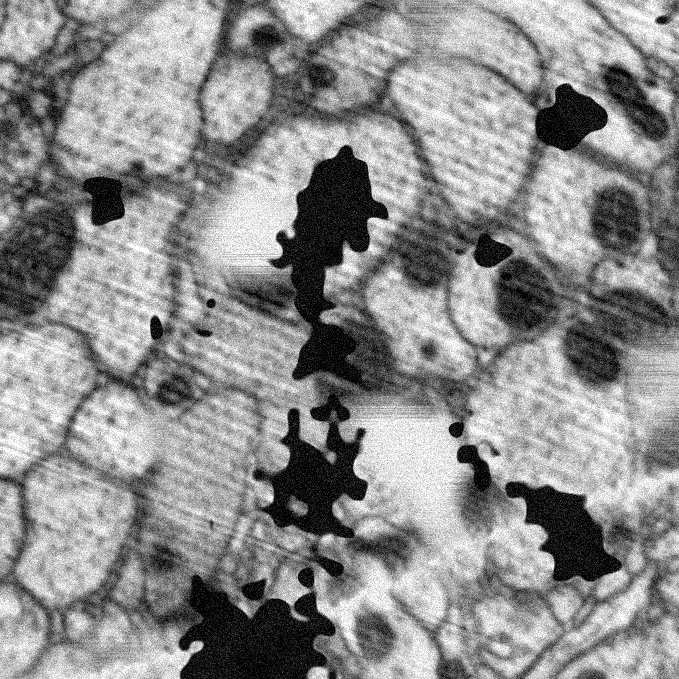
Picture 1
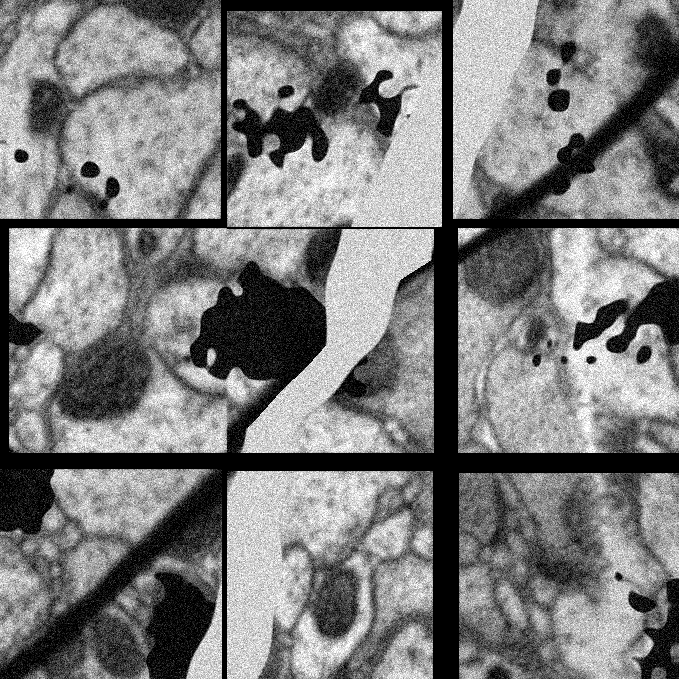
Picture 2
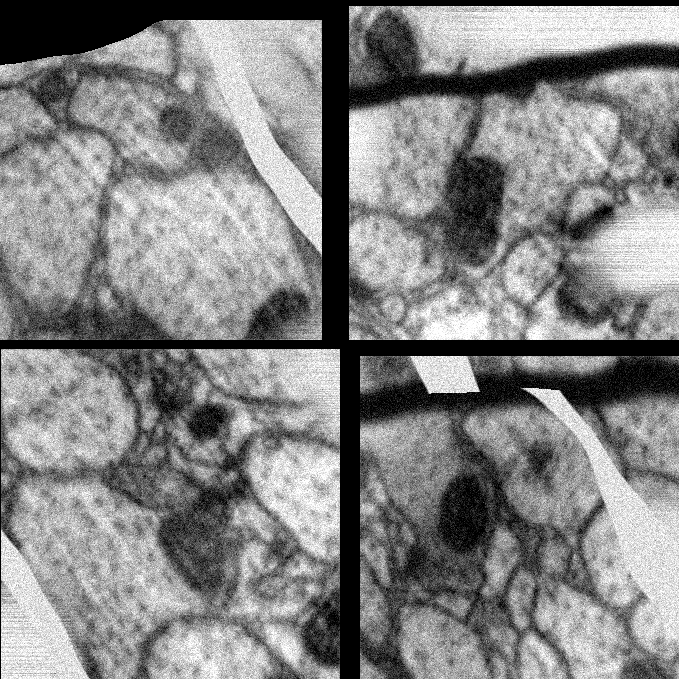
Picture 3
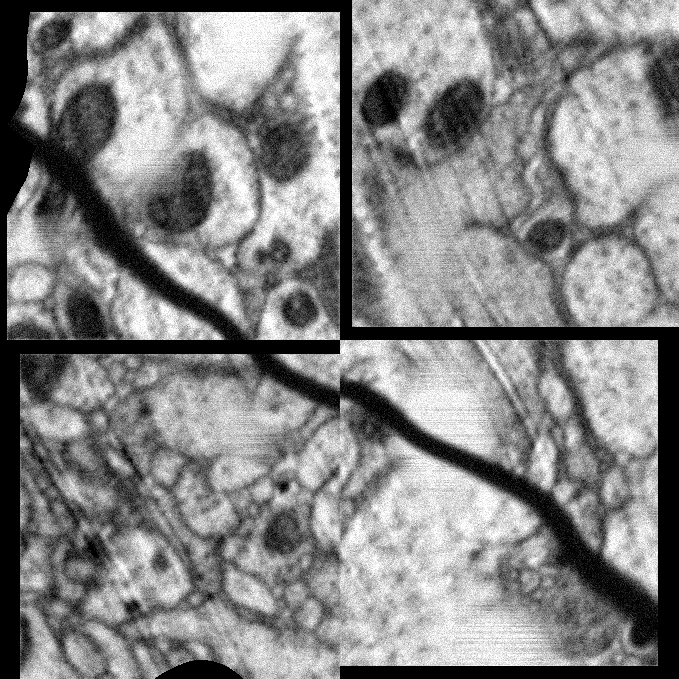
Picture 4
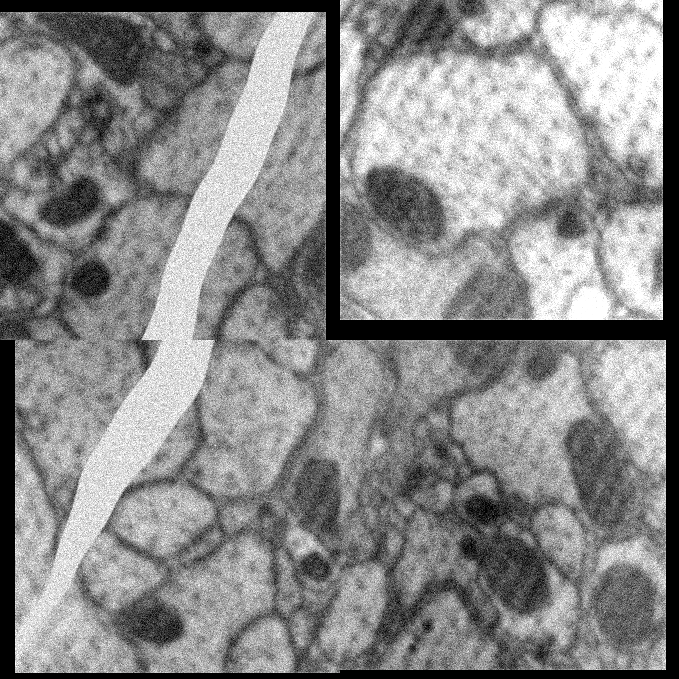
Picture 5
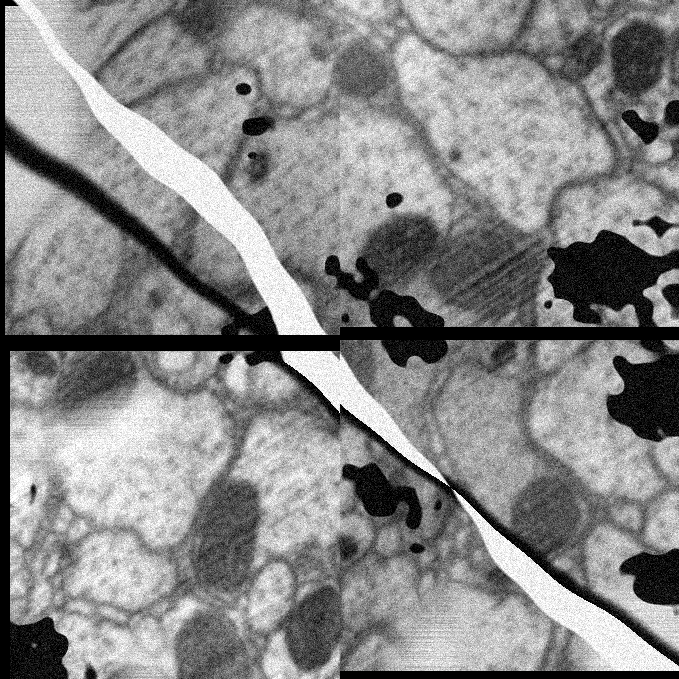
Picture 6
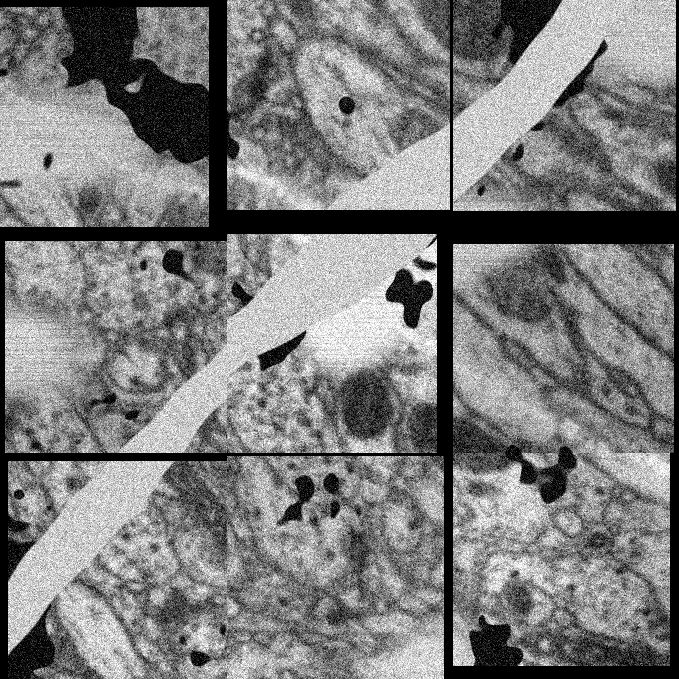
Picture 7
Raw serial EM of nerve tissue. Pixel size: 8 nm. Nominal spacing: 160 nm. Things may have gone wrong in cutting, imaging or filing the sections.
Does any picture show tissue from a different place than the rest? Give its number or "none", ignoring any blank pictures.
7

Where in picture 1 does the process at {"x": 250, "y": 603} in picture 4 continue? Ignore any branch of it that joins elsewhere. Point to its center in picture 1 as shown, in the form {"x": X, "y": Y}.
{"x": 618, "y": 613}

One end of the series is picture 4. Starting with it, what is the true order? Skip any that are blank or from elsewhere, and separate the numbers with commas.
4, 1, 3, 5, 6, 2

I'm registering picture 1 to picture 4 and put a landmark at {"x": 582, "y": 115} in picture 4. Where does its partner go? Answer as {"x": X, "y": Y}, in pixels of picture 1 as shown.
{"x": 138, "y": 278}

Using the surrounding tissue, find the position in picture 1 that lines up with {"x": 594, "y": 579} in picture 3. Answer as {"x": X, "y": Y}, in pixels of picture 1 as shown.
{"x": 37, "y": 635}

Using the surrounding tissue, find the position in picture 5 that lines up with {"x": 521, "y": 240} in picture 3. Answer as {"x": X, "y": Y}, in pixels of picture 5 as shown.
{"x": 562, "y": 500}

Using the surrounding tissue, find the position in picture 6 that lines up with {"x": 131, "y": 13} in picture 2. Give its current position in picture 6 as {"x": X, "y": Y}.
{"x": 165, "y": 34}

